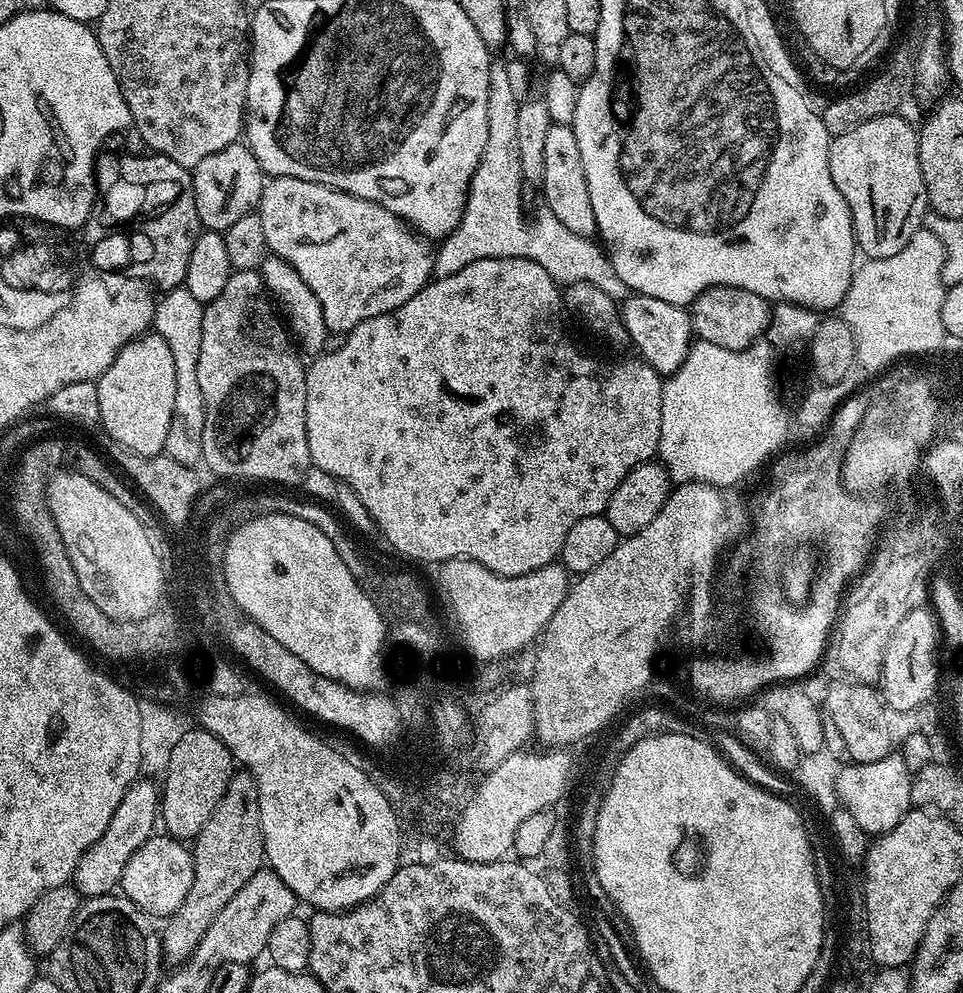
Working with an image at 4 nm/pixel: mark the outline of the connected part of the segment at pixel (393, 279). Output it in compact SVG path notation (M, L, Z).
M273 176L264 185L258 211L262 218L262 230L266 234L269 253L282 258L290 266L294 266L294 270L298 270L302 282L306 282L306 286L310 286L310 290L314 290L314 298L318 298L318 302L322 302L322 318L326 318L326 326L329 332L349 333L362 322L366 322L366 318L374 318L378 314L386 314L390 310L398 310L398 306L410 302L410 298L414 298L414 294L418 294L418 290L422 290L428 285L428 281L433 279L433 245L428 245L431 243L425 237L409 228L399 216L382 206L378 206L374 202L370 202L366 198L351 196L345 192L338 191L337 188L331 188L318 182L306 182L302 178Z

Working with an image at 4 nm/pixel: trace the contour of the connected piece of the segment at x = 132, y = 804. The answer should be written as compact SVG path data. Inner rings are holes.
M137 778L128 787L126 794L122 798L122 802L118 802L118 810L114 810L114 818L110 818L110 826L106 826L106 834L102 834L102 838L98 838L98 842L94 842L94 846L90 846L86 850L86 854L82 854L74 877L74 887L80 891L81 897L107 896L115 893L120 886L122 870L126 870L126 862L130 862L130 858L134 858L134 852L157 831L162 792L158 787L157 781L155 784L152 780L144 779Z

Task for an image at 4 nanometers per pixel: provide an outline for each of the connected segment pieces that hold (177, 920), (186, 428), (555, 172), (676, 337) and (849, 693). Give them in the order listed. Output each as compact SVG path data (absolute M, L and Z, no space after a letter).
M233 771L226 794L222 794L222 802L218 802L214 814L210 814L210 822L202 826L190 851L194 862L190 894L186 894L186 902L178 906L176 913L167 917L165 924L168 925L162 928L162 956L172 966L188 961L198 942L202 942L202 934L210 930L210 922L222 914L222 906L226 906L226 902L230 902L230 898L234 898L234 894L238 894L238 890L242 890L242 886L265 867L260 795L251 772Z
M169 288L157 299L152 319L155 335L161 336L166 346L170 346L170 354L174 358L174 414L170 418L170 430L166 430L163 453L176 462L191 466L201 463L202 430L206 426L202 389L198 387L198 350L202 350L204 306L188 288Z
M554 124L546 134L542 159L546 166L542 169L542 193L547 211L564 223L574 234L589 238L597 235L594 210L590 206L590 190L586 186L586 174L582 170L582 153L578 150L578 138L571 124Z
M630 294L619 305L618 311L627 339L632 339L633 346L640 351L637 352L639 359L645 360L660 377L672 376L682 362L686 362L686 354L694 343L692 313L687 307L662 302L662 298Z
M836 678L822 696L822 708L827 719L836 727L844 748L848 751L849 761L865 764L878 762L878 758L886 758L891 752L897 751L905 738L917 731L913 713L894 710L884 700L883 695L873 685L861 683L857 679L843 684Z

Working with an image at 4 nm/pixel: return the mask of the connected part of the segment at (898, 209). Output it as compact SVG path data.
M900 114L862 122L862 126L846 130L846 134L831 137L828 146L830 178L834 178L838 194L846 198L857 249L869 260L898 254L929 215L926 182L918 158L919 145L917 129Z

